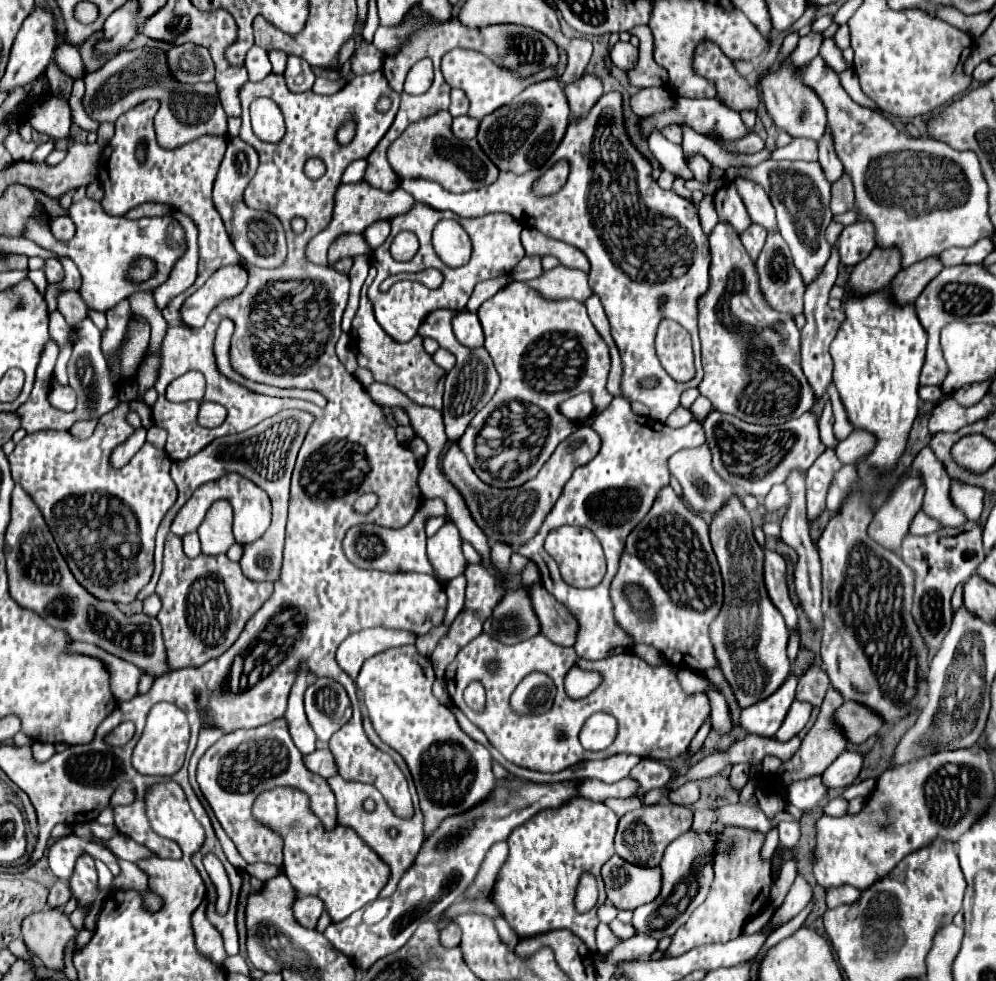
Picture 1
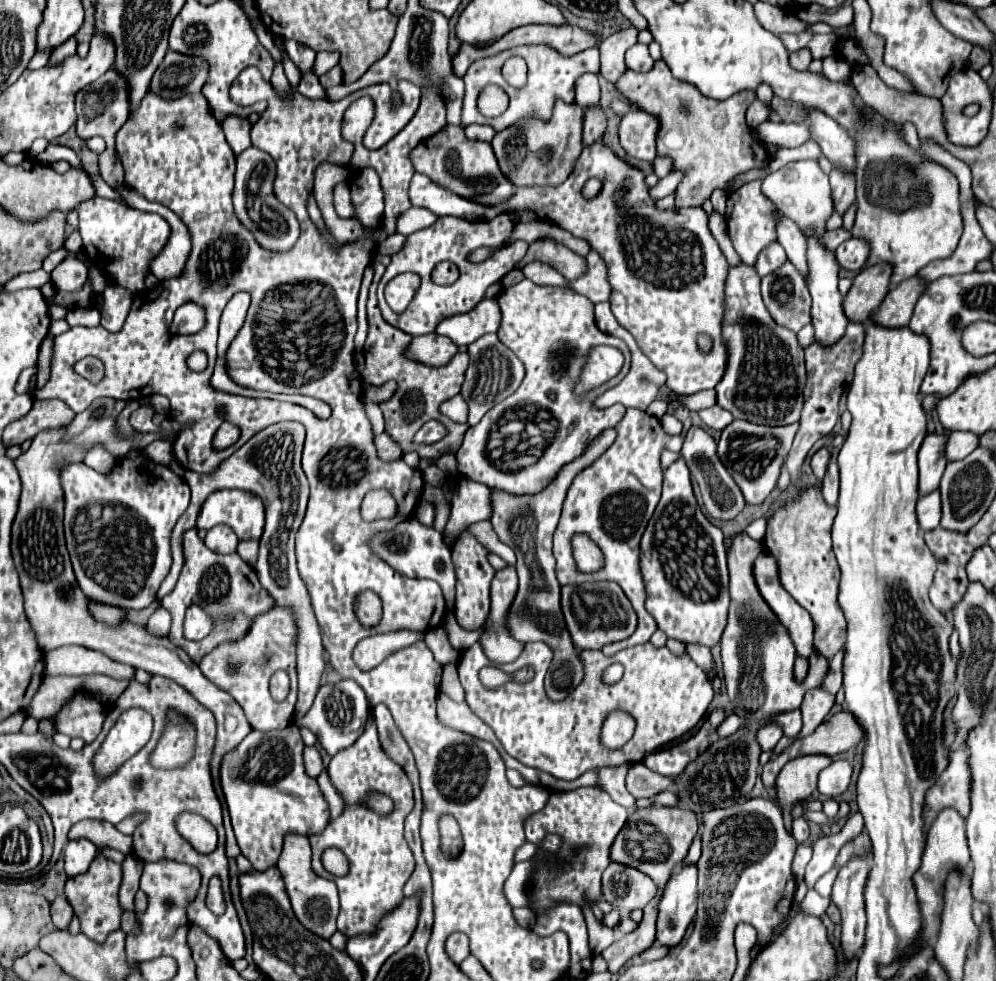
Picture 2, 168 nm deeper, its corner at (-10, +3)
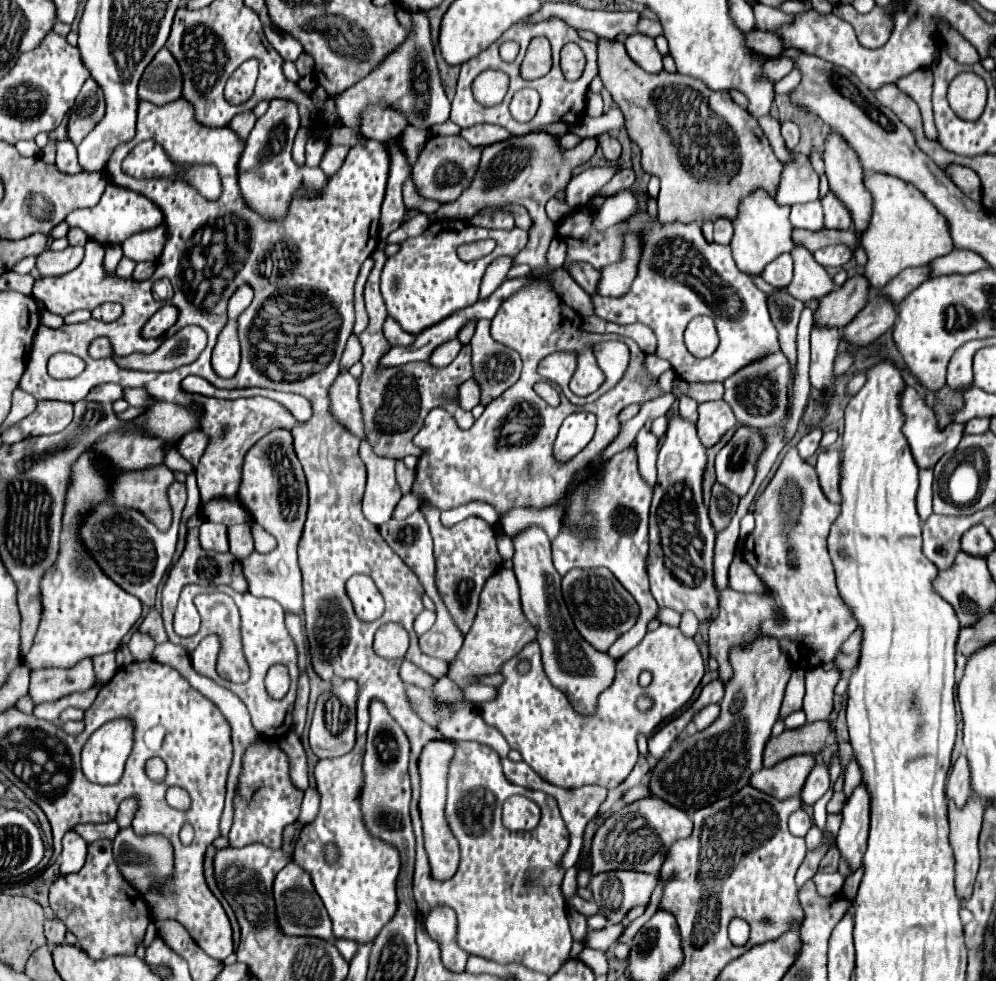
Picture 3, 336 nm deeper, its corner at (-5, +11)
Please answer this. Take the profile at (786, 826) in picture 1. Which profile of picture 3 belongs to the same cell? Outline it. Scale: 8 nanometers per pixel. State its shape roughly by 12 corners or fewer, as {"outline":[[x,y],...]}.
{"outline":[[805,810],[789,816],[789,832],[805,836],[813,826],[811,816]]}

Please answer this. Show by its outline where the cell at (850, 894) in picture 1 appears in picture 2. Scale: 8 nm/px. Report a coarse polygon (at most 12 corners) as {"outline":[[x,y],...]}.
{"outline":[[854,856],[832,888],[850,962],[864,946],[864,884],[870,860]]}

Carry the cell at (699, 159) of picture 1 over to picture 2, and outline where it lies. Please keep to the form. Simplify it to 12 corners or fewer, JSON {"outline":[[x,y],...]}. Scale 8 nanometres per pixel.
{"outline":[[714,190],[710,198],[714,210],[724,218],[726,192]]}

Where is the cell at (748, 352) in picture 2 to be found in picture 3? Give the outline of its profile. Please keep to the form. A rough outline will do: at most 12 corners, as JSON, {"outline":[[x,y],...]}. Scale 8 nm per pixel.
{"outline":[[777,350],[729,376],[739,424],[789,418],[789,358]]}

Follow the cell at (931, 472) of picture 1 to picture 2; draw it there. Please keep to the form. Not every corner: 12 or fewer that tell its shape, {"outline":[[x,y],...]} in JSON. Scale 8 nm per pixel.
{"outline":[[952,432],[946,444],[950,462],[978,448],[974,432]]}

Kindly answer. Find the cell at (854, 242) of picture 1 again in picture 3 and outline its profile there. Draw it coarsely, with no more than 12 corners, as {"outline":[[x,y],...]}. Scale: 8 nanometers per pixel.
{"outline":[[845,244],[813,252],[821,266],[843,266],[853,252]]}

